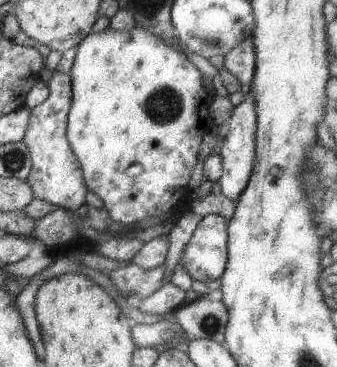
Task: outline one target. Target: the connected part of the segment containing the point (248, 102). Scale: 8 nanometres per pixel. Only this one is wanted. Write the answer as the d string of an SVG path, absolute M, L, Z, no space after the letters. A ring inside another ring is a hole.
M249 94L246 100L233 108L231 117L228 119L229 130L223 138L223 143L218 153L221 156L223 168L222 176L219 178L221 193L235 201L245 189L252 174L257 131L257 114L255 108L256 101L252 94Z

